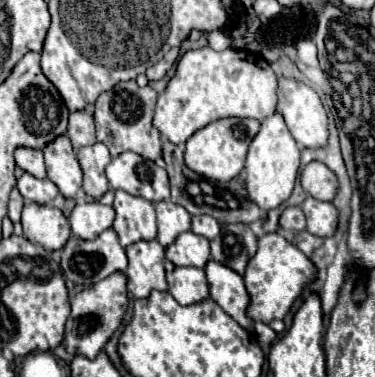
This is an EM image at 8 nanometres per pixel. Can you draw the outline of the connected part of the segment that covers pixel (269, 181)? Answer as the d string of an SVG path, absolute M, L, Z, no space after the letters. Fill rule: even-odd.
M272 114L262 122L260 132L250 144L248 156L246 156L246 192L248 198L258 204L262 210L274 210L282 202L286 202L292 194L296 176L300 166L300 148L292 134L288 132L284 118L280 114Z

